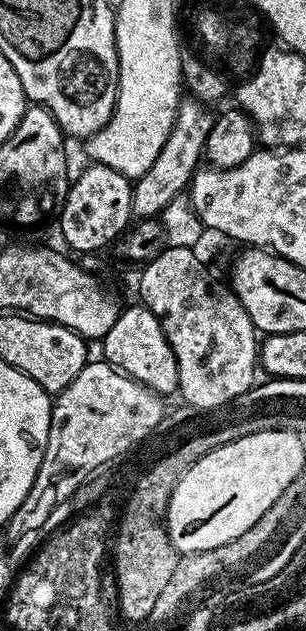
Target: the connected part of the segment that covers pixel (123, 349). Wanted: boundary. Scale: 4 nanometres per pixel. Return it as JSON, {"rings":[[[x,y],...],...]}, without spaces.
{"rings":[[[141,306],[123,307],[118,313],[112,330],[108,330],[108,334],[102,337],[100,347],[102,347],[101,355],[108,363],[113,364],[119,372],[124,372],[136,382],[143,384],[145,388],[150,388],[159,394],[178,392],[176,358],[152,310]]]}

